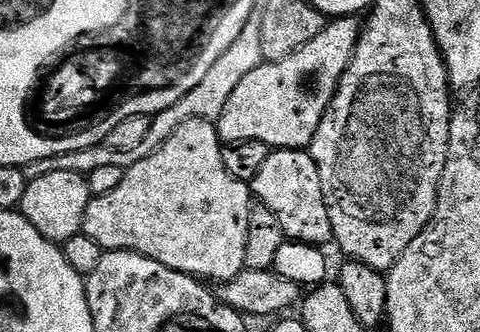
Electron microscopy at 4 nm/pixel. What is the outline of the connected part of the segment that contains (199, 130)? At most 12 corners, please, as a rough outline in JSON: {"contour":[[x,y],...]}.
{"contour":[[191,119],[86,209],[82,234],[223,285],[254,196]]}

